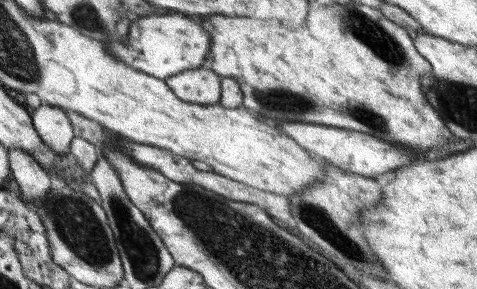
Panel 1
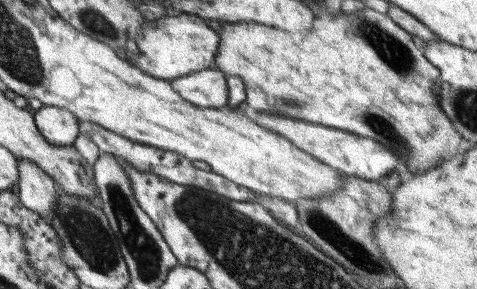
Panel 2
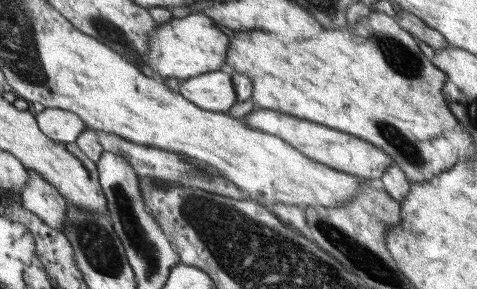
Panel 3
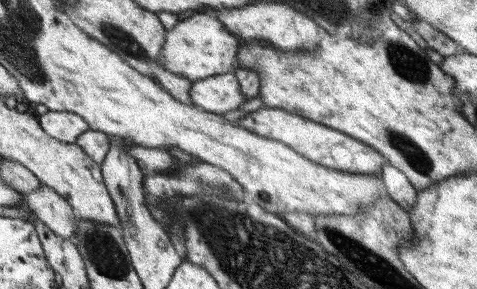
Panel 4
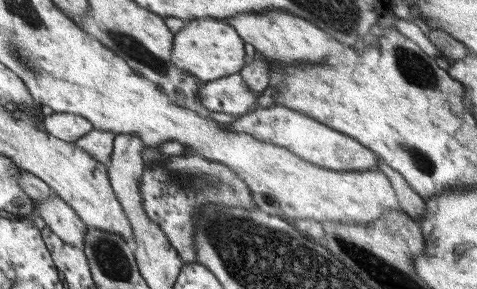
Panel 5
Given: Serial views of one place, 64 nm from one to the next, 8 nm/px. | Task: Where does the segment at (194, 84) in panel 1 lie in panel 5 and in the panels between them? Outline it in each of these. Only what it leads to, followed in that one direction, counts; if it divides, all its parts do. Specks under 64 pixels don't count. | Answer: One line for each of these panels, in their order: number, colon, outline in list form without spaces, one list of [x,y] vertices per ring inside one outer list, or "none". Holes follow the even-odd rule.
2: [[[201,70],[169,80],[171,88],[187,102],[201,108],[223,108],[227,104],[225,76],[217,70]]]
3: [[[205,72],[201,76],[187,78],[177,84],[177,94],[185,100],[193,102],[201,110],[209,112],[227,112],[235,104],[235,92],[229,82],[231,74],[221,72]]]
4: [[[233,72],[189,82],[189,98],[191,104],[199,106],[203,112],[213,112],[221,116],[245,104],[245,96],[239,92]]]
5: [[[237,74],[233,76],[223,76],[221,80],[211,80],[201,84],[201,88],[195,94],[201,100],[203,112],[225,112],[225,114],[237,114],[237,116],[245,116],[257,102],[259,94],[251,94],[245,84],[241,82],[241,78]]]

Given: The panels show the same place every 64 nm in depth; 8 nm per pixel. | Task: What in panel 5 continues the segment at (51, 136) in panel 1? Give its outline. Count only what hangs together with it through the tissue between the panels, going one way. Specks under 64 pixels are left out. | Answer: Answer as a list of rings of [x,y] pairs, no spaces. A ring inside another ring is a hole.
[[[53,112],[49,116],[39,116],[43,128],[47,134],[59,138],[59,140],[65,140],[69,144],[75,144],[79,138],[83,138],[85,134],[89,134],[93,130],[93,126],[77,116],[77,114],[59,114],[59,112]]]

